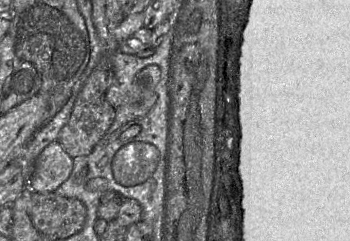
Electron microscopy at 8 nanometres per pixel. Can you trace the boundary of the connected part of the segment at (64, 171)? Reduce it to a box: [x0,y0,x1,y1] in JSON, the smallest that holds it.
[28,140,73,192]

